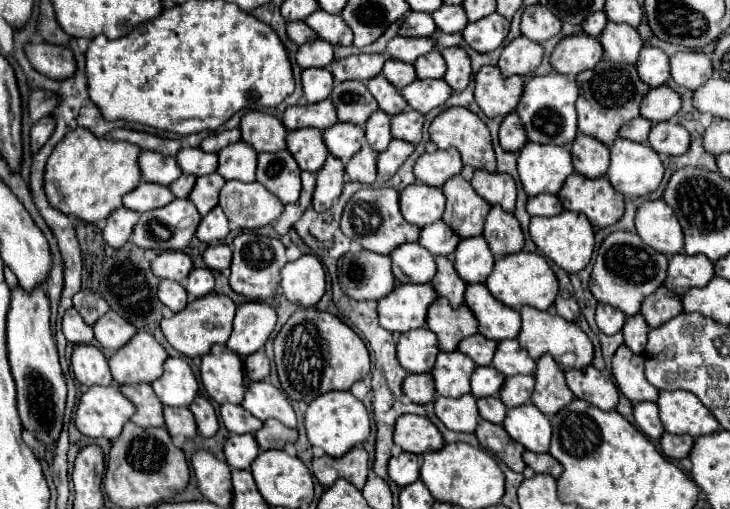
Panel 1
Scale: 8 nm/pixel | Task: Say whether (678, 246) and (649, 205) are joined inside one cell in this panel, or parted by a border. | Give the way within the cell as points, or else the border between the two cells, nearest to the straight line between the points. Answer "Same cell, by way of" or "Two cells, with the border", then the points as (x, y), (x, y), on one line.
Same cell, by way of (660, 226)

